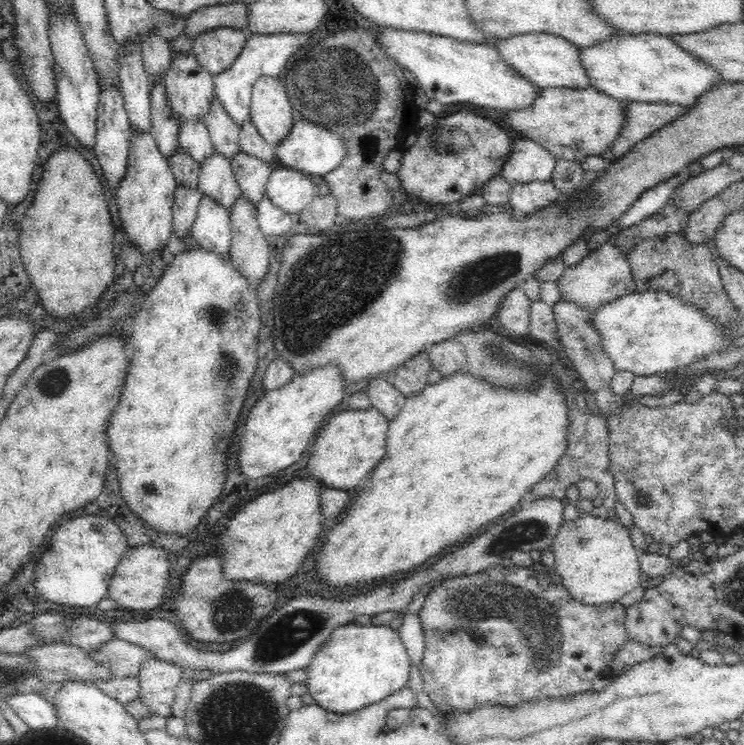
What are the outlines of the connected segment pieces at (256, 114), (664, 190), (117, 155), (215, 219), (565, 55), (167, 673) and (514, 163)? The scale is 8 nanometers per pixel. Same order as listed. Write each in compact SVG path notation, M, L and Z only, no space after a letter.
M261 76L252 87L250 121L272 147L277 145L295 123L288 93L278 77Z
M686 170L680 172L674 178L662 180L660 184L656 184L654 188L646 190L628 210L616 220L616 225L625 229L645 218L651 217L656 214L666 203L668 203L671 192L686 179L689 179L691 174Z
M98 86L98 88L100 88L101 92L99 93L100 100L98 100L97 104L97 130L93 152L95 152L102 168L106 186L112 192L116 192L116 188L118 188L118 184L124 178L124 172L128 168L128 150L133 131L131 130L129 118L124 108L124 95L120 92L120 86L118 88Z
M204 195L199 202L191 235L204 250L229 256L232 242L229 211L218 201Z
M530 33L500 39L495 47L506 64L520 76L535 84L535 88L573 88L580 90L589 84L587 72L580 64L578 47L561 36L548 33Z
M151 654L139 670L139 699L156 716L171 716L175 690L181 683L182 668Z
M522 137L511 144L511 151L499 172L510 183L550 181L555 156L534 140Z

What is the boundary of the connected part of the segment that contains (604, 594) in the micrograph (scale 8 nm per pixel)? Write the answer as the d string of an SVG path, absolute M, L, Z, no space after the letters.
M586 513L576 520L565 520L554 538L551 550L555 556L555 574L560 576L562 586L574 600L586 606L616 602L624 594L641 586L638 552L632 545L628 528L618 521Z

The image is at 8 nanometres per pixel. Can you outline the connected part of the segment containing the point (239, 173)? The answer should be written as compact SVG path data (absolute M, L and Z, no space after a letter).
M241 150L236 156L232 156L231 167L241 188L241 196L254 205L262 200L265 195L266 183L274 165L259 158L248 156Z

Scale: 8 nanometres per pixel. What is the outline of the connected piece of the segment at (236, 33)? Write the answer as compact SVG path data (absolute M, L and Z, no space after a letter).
M232 27L210 29L193 40L192 53L211 75L217 75L232 66L247 38L246 31Z

